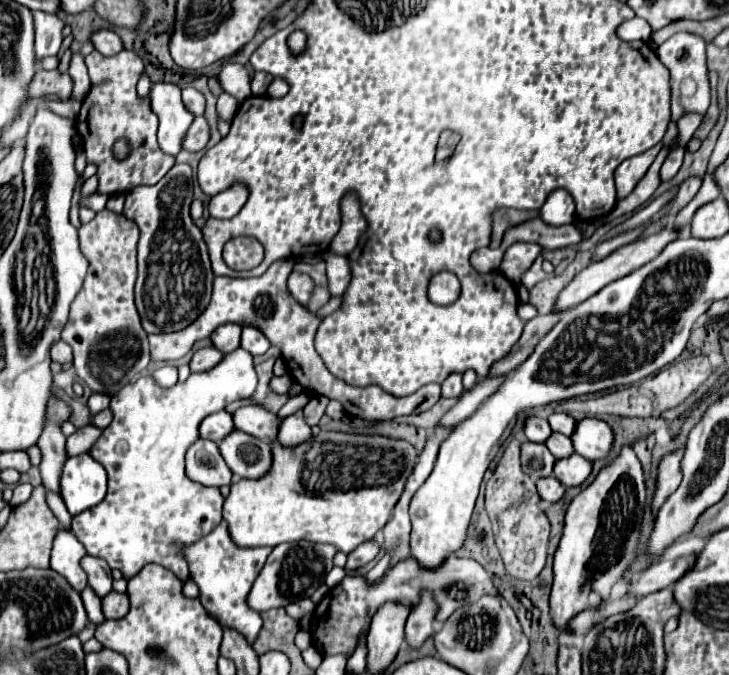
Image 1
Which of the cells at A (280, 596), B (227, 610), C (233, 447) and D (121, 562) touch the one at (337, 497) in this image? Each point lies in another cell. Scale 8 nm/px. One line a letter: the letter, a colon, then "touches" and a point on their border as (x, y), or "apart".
A: touches (309, 541)
B: touches (240, 545)
C: touches (270, 463)
D: touches (222, 508)

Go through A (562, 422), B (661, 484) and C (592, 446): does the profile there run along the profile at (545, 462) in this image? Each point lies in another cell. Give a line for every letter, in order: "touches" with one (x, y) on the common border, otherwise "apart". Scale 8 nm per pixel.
A: apart
B: apart
C: apart

